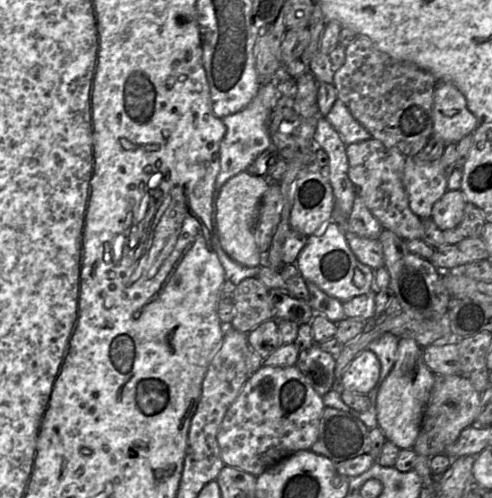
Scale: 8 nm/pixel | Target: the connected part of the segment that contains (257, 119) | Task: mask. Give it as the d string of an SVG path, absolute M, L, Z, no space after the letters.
M273 79L271 82L259 86L256 96L247 107L223 118L226 126L226 134L220 146L220 172L216 178L213 191L212 214L214 219L216 219L217 201L223 185L231 177L246 171L259 155L272 148L269 122L278 97L276 80Z

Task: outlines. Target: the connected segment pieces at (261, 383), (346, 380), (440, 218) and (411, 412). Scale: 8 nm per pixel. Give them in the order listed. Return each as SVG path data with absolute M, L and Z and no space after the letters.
M296 365L287 368L262 366L250 375L238 397L228 408L220 425L217 442L224 465L258 477L291 455L310 450L318 438L320 419L324 409L323 397L313 389Z
M364 349L351 361L338 385L333 389L368 395L377 384L380 370L381 364L376 354Z
M448 190L434 204L430 218L441 231L459 227L467 203L461 190Z
M399 338L396 361L376 397L378 427L386 440L401 449L413 448L425 408L430 399L435 374L423 360L423 348L410 338Z

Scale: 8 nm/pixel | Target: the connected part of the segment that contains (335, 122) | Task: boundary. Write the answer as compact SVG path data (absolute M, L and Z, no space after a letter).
M339 99L325 118L346 145L365 141L371 137L369 131L354 118L347 106Z

